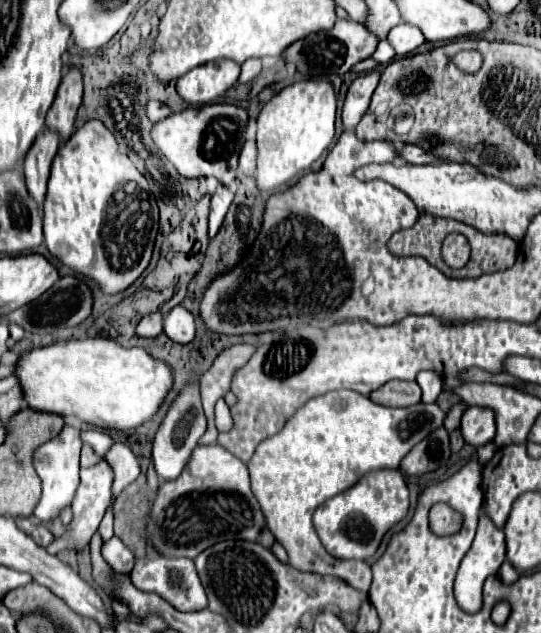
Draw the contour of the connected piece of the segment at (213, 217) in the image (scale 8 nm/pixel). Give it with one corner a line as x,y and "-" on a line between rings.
219,186
215,190
215,194
211,196
211,214
209,214
209,240
213,240
217,236
217,232
221,230
223,226
223,220
225,220
225,214
229,210
233,202
233,192
225,186

